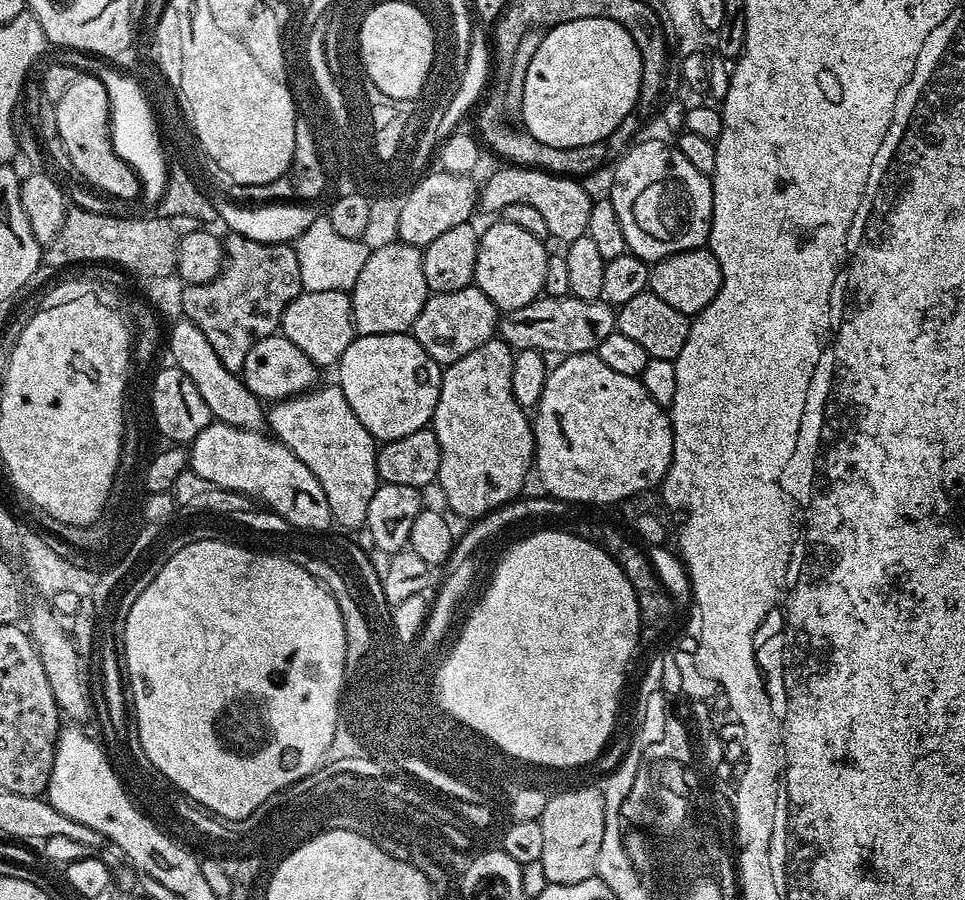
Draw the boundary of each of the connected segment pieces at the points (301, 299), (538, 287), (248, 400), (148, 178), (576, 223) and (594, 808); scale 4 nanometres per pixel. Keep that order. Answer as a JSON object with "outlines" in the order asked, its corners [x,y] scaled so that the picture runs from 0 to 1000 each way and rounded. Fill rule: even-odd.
{"outlines":[[[[350,322],[312,323],[311,328],[305,331],[305,336],[301,336],[301,340],[296,340],[294,351],[290,354],[290,364],[293,372],[301,380],[305,380],[305,384],[309,384],[309,388],[317,393],[317,398],[323,400],[326,406],[351,406],[354,393],[359,393],[359,384],[363,384],[363,380],[371,372],[369,360],[365,357],[365,330],[361,324]]],[[[520,242],[515,243],[515,249],[510,249],[497,258],[492,319],[497,320],[499,327],[504,327],[504,331],[508,331],[508,336],[512,336],[515,343],[522,347],[532,347],[556,332],[564,322],[566,291],[570,283],[569,277],[564,277],[564,270],[561,263],[549,260],[549,256],[541,256],[541,251],[533,251]]],[[[192,351],[185,354],[179,360],[176,369],[174,389],[178,396],[177,403],[201,426],[205,438],[209,439],[213,451],[218,452],[223,468],[244,476],[270,479],[276,471],[276,456],[270,444],[262,439],[246,414],[235,411],[234,407],[230,406],[226,393],[215,379],[213,371],[201,362],[199,356]]],[[[116,76],[103,77],[102,83],[112,101],[118,167],[141,190],[148,221],[153,221],[154,228],[161,229],[169,218],[175,191],[175,179],[170,178],[170,164],[166,161],[168,147],[164,141],[163,126],[150,107],[150,101],[138,86],[136,89],[135,86],[127,84]]],[[[518,184],[495,213],[495,227],[506,236],[521,237],[524,229],[544,227],[553,229],[568,252],[571,266],[588,269],[602,266],[608,259],[615,219],[604,209],[600,199],[592,196],[576,194],[572,190],[542,184]]],[[[621,874],[593,876],[590,880],[578,881],[577,884],[569,883],[558,914],[562,922],[562,949],[559,956],[562,958],[562,967],[566,967],[569,982],[594,982],[618,972],[620,944],[624,944],[624,927],[628,918],[626,881]]]]}

